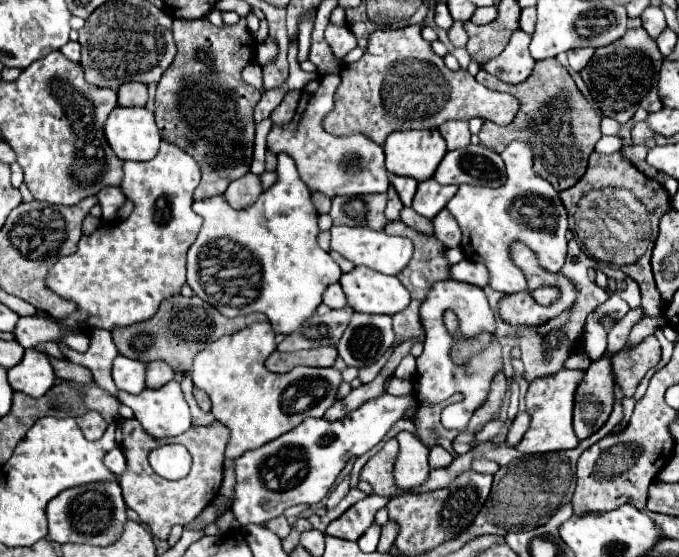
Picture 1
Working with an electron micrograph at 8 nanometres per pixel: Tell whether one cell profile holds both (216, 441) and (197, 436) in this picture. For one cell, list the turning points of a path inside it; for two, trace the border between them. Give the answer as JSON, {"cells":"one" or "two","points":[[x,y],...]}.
{"cells":"one","points":[[207,438]]}

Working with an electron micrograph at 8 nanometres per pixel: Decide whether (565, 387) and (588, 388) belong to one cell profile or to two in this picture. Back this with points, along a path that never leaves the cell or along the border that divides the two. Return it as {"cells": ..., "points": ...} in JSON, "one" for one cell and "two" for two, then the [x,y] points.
{"cells":"two","points":[[580,441],[575,434],[572,417],[575,390],[577,390],[579,382],[583,379],[584,372]]}

